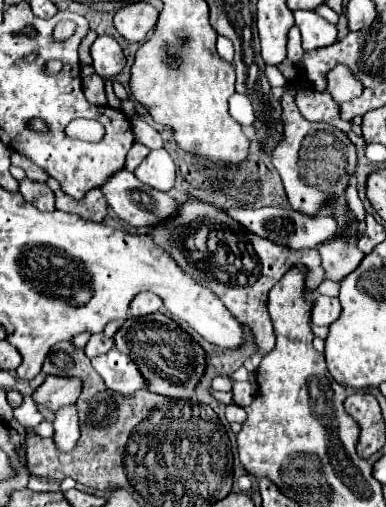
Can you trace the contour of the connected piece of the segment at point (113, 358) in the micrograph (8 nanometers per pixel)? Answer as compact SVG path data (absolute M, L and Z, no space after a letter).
M112 348L110 352L106 352L102 356L92 358L92 366L102 376L108 390L112 390L116 394L122 394L128 398L136 390L146 388L146 382L140 374L140 368L136 366L136 362L132 362L132 358L118 352L116 348Z

